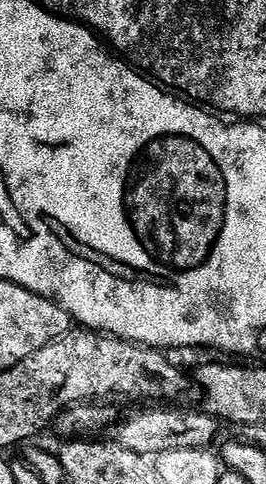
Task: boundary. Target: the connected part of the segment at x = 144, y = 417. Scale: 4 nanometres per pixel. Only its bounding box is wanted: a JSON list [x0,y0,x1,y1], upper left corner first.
[114,407,222,459]

